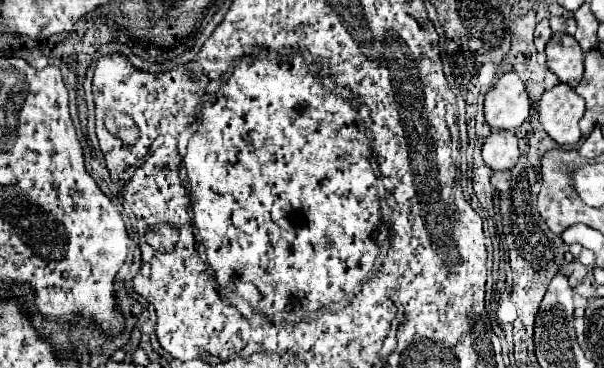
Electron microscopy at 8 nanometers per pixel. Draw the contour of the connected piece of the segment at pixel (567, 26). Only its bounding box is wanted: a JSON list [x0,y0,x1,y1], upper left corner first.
[551,17,575,35]

